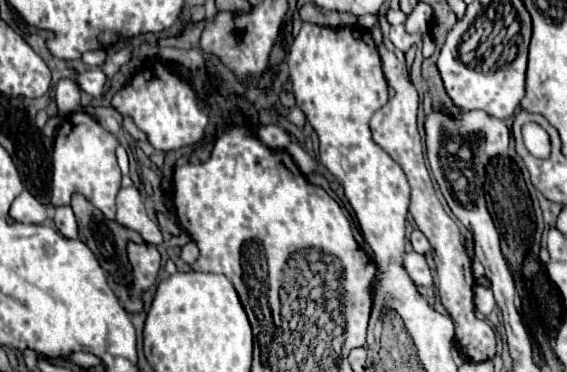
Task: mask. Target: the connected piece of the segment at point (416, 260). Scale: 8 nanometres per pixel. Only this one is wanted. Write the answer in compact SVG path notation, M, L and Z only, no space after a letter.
M415 251L407 253L403 259L403 265L405 265L409 277L415 281L415 285L419 285L419 287L433 285L433 271L421 253L415 253Z

